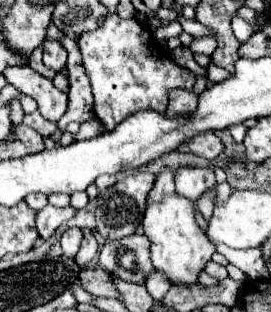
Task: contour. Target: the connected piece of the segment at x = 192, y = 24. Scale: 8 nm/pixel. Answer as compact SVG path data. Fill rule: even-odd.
M180 16L178 22L182 24L184 32L188 32L188 34L192 34L192 36L196 36L196 38L208 38L208 36L212 36L212 34L210 34L200 22L196 22L196 20L186 20L184 16Z

